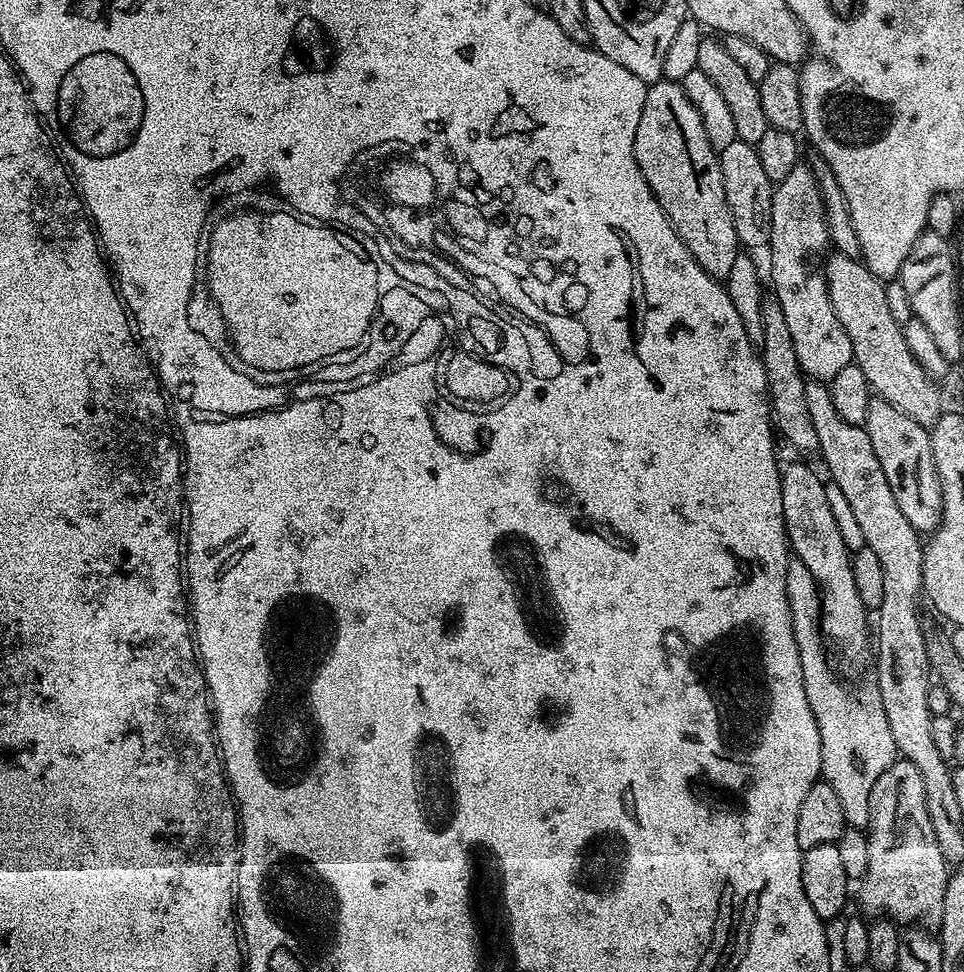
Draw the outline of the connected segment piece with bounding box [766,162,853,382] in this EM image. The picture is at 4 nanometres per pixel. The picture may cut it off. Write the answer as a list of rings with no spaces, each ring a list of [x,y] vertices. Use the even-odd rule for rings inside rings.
[[[807,163],[796,164],[794,170],[790,170],[790,174],[786,174],[786,178],[779,180],[773,187],[772,225],[766,248],[767,251],[772,251],[770,292],[775,296],[778,306],[782,306],[782,314],[786,314],[786,326],[790,326],[790,338],[794,338],[794,354],[798,354],[798,362],[805,377],[816,382],[830,382],[836,377],[838,370],[853,363],[852,343],[846,330],[842,330],[842,322],[838,322],[838,314],[834,314],[834,306],[830,302],[828,279],[824,276],[822,267],[822,257],[830,248],[824,195],[820,193],[818,182]]]

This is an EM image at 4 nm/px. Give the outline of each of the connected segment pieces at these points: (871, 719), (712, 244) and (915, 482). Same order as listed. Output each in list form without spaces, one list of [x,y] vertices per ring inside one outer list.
[[[795,558],[788,563],[786,588],[794,638],[802,658],[806,698],[810,698],[810,710],[814,710],[814,722],[818,722],[818,734],[822,738],[820,775],[823,783],[834,786],[834,794],[838,794],[842,802],[845,825],[864,830],[872,821],[870,794],[874,782],[878,782],[878,777],[890,770],[898,758],[894,738],[890,735],[890,722],[886,722],[886,710],[882,710],[882,702],[875,691],[851,692],[832,673],[826,637],[820,630],[820,589],[810,570]]]
[[[661,78],[648,84],[646,102],[642,106],[642,118],[638,118],[638,130],[634,134],[634,158],[642,170],[642,178],[646,178],[654,198],[662,206],[666,218],[674,226],[678,238],[682,238],[698,266],[702,266],[702,270],[706,270],[706,274],[710,274],[715,280],[727,281],[741,243],[736,236],[732,215],[726,202],[726,190],[722,186],[720,157],[706,134],[706,126],[694,102],[686,98],[683,83]]]
[[[873,398],[870,402],[863,428],[870,438],[870,444],[874,446],[882,474],[886,474],[886,482],[890,482],[894,502],[898,502],[906,522],[910,522],[910,526],[914,526],[918,533],[935,532],[944,513],[944,499],[938,466],[934,464],[931,431],[925,425],[914,422],[910,414],[902,414],[898,406],[892,406],[890,402],[879,398]]]

